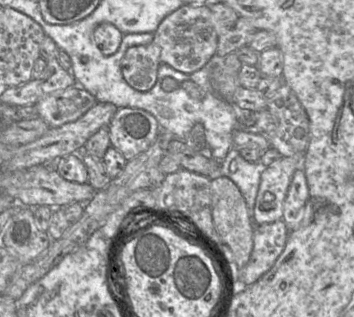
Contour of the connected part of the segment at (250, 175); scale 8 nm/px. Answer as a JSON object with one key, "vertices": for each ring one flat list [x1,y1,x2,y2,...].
{"vertices":[[236,156,235,162,232,162,229,166,229,178,242,193,246,201,248,214,253,223,256,222,254,218,254,206,260,185,260,178,266,166,260,162,250,163,241,156]]}

